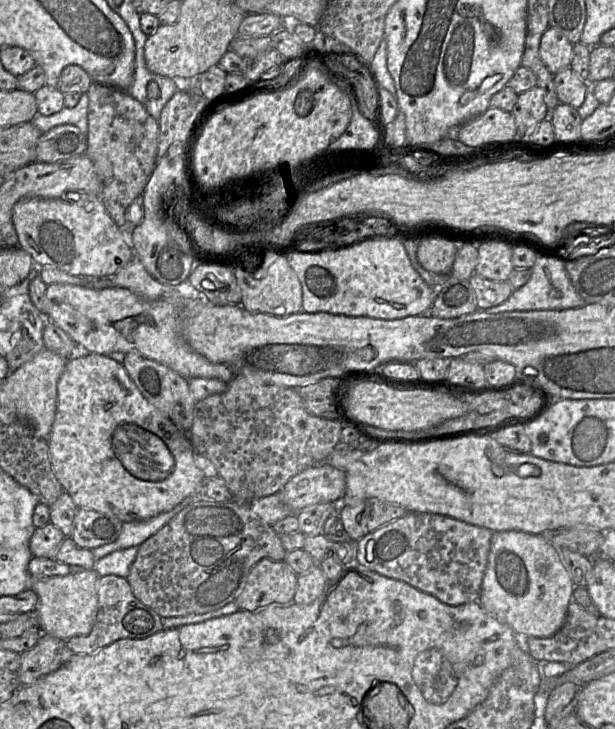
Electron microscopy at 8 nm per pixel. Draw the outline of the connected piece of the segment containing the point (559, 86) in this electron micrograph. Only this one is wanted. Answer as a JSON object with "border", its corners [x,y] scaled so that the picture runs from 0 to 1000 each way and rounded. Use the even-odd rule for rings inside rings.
{"border":[[[927,92],[902,102],[899,111],[909,140],[937,150],[948,143],[959,123],[959,115],[946,110]]]}

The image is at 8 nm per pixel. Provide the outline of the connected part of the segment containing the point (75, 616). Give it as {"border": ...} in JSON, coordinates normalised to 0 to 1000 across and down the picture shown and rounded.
{"border":[[[135,781],[107,790],[49,793],[49,807],[62,819],[57,842],[68,870],[106,879],[122,872],[145,870],[158,845],[161,793],[153,781]]]}

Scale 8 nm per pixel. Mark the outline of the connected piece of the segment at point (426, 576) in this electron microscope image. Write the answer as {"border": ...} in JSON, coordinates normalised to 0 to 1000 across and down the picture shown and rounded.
{"border":[[[663,702],[579,743],[579,771],[626,791],[655,797],[719,827],[777,826],[802,730],[699,704]]]}

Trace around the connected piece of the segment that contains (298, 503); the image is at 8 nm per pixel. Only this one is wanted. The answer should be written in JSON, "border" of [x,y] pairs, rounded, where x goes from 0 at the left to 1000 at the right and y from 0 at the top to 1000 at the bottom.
{"border":[[[522,635],[480,652],[454,678],[476,705],[481,705],[506,693],[554,689],[561,672],[559,647]]]}

